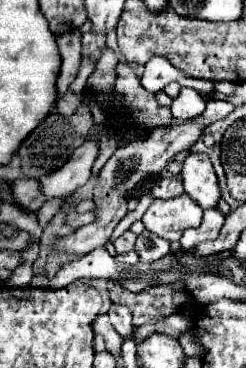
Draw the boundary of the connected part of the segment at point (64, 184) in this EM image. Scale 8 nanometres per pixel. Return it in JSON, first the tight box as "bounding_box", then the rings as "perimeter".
{"bounding_box":[41,141,99,199],"perimeter":[[[85,141],[79,149],[73,151],[69,161],[61,169],[41,179],[43,193],[49,199],[71,195],[77,187],[87,183],[97,155],[99,155],[99,141]]]}

